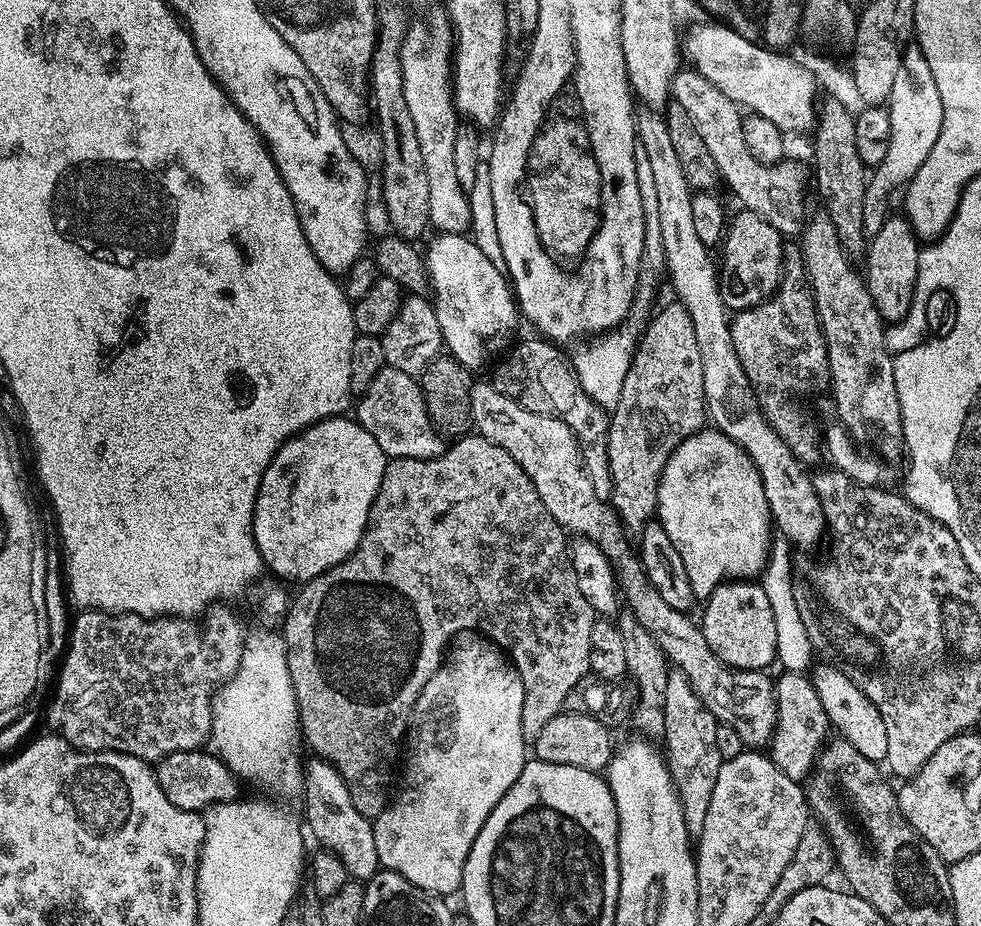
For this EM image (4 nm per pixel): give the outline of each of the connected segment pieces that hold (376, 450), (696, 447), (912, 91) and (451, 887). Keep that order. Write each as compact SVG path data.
M347 415L319 420L282 445L264 471L252 515L252 532L269 569L288 580L307 582L343 562L356 548L368 525L368 515L388 461L389 457L384 455L382 446L378 446L374 434Z
M714 426L688 435L671 452L660 475L659 516L660 526L666 530L671 549L682 558L686 576L698 600L707 600L720 584L749 581L750 572L762 574L767 568L772 504L767 498L764 482L747 451Z
M915 42L905 47L903 62L894 78L886 107L890 114L890 134L884 145L886 152L880 162L880 172L884 176L911 178L922 166L926 155L930 154L942 128L942 98L939 97L938 86L921 54L921 48Z
M482 632L456 633L447 645L440 669L428 679L422 694L418 694L406 733L406 758L418 758L418 782L422 782L422 834L414 842L408 842L408 848L406 840L402 840L402 852L396 852L396 860L386 860L387 871L402 874L406 882L436 896L448 898L451 892L460 892L462 870L470 846L478 838L478 830L482 830L506 790L514 786L529 755L530 748L524 745L526 737L522 730L523 709L524 683L504 649Z

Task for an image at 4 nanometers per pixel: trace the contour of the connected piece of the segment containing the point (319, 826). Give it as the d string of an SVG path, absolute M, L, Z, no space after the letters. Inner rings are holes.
M313 759L308 768L308 789L304 792L303 817L306 819L306 828L317 840L321 849L333 852L346 866L349 877L360 882L367 882L373 874L381 871L378 850L374 846L374 830L372 820L367 816L358 814L354 810L354 802L350 802L350 790L346 790L346 782L334 770L332 764L325 760Z

